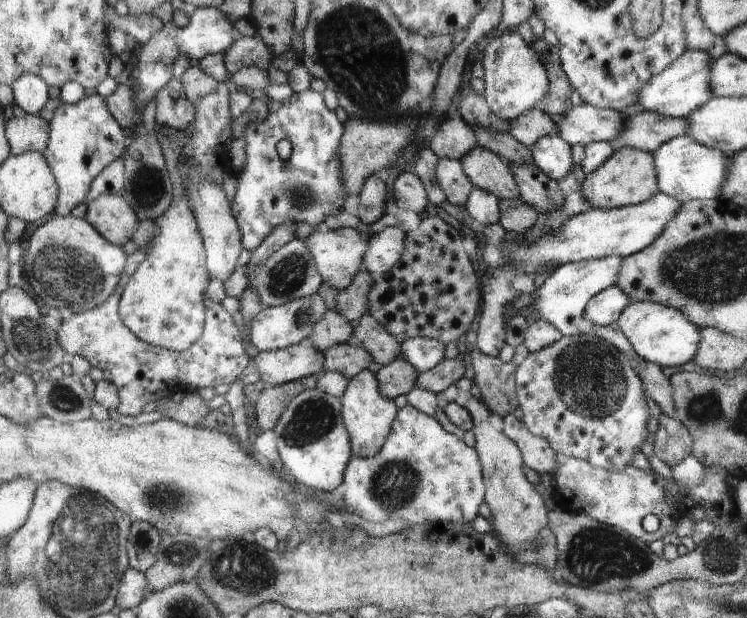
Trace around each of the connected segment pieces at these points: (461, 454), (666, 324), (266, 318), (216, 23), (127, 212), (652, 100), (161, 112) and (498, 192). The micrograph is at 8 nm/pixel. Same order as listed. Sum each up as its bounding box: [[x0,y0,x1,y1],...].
[[339,404,485,527],[616,302,701,367],[249,283,329,351],[177,7,236,63],[86,194,141,246],[636,49,714,119],[157,78,195,129],[460,146,519,200]]

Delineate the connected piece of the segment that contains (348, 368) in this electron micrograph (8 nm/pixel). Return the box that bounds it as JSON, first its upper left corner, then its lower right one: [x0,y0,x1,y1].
[320,342,370,380]

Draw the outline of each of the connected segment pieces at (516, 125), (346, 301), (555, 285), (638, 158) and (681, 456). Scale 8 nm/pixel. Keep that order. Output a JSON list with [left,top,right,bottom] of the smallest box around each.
[[509,108,558,147],[334,267,374,325],[521,257,623,336],[581,147,659,210],[654,414,693,468]]

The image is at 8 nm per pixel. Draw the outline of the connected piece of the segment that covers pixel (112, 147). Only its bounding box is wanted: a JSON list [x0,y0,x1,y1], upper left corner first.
[42,93,130,216]

